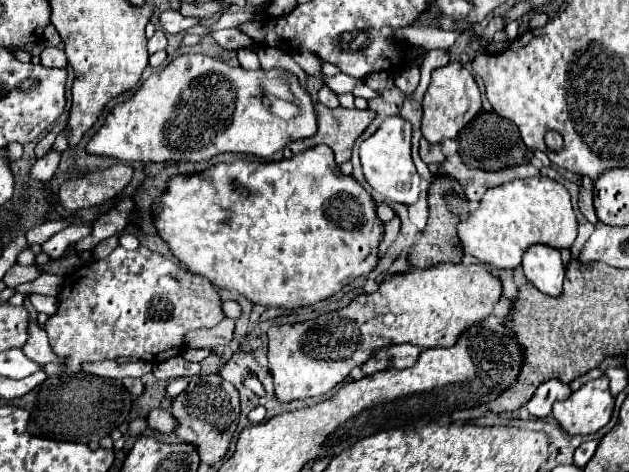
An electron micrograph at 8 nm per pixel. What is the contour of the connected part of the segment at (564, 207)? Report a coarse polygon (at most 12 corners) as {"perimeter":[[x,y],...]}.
{"perimeter":[[537,175],[489,189],[459,225],[465,253],[513,269],[569,249],[569,191]]}

